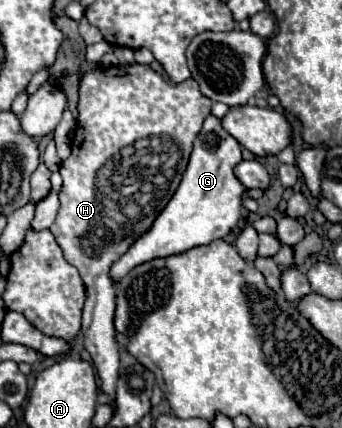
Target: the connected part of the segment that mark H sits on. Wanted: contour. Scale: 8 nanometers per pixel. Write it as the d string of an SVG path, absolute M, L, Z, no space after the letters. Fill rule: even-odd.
M150 64L112 66L86 72L78 92L78 126L72 136L72 156L60 164L64 184L60 192L60 210L50 232L64 250L64 258L80 270L86 284L88 298L82 312L84 346L94 360L102 390L114 398L120 360L112 322L116 282L110 278L110 268L152 228L158 214L174 196L186 172L192 142L200 132L204 118L210 114L212 100L200 92L194 78L172 84ZM152 136L158 136L160 140L158 150L146 146L144 158L114 160L124 146L132 146L134 142Z

